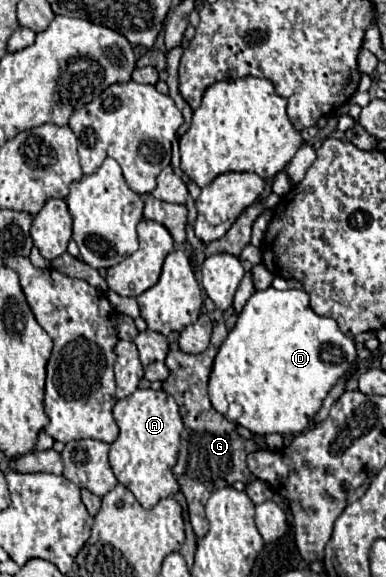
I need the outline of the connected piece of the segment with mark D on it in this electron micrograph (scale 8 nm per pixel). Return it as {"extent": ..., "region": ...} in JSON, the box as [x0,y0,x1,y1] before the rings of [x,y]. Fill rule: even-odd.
{"extent":[209,286,355,434],"region":[[[271,286],[255,292],[247,300],[235,328],[221,344],[209,378],[209,398],[213,408],[221,414],[227,412],[231,402],[241,404],[243,414],[237,418],[237,424],[253,434],[299,434],[319,412],[329,390],[355,362],[355,356],[353,338],[345,336],[333,318],[317,316],[309,306],[309,294],[305,290],[275,290]]]}

